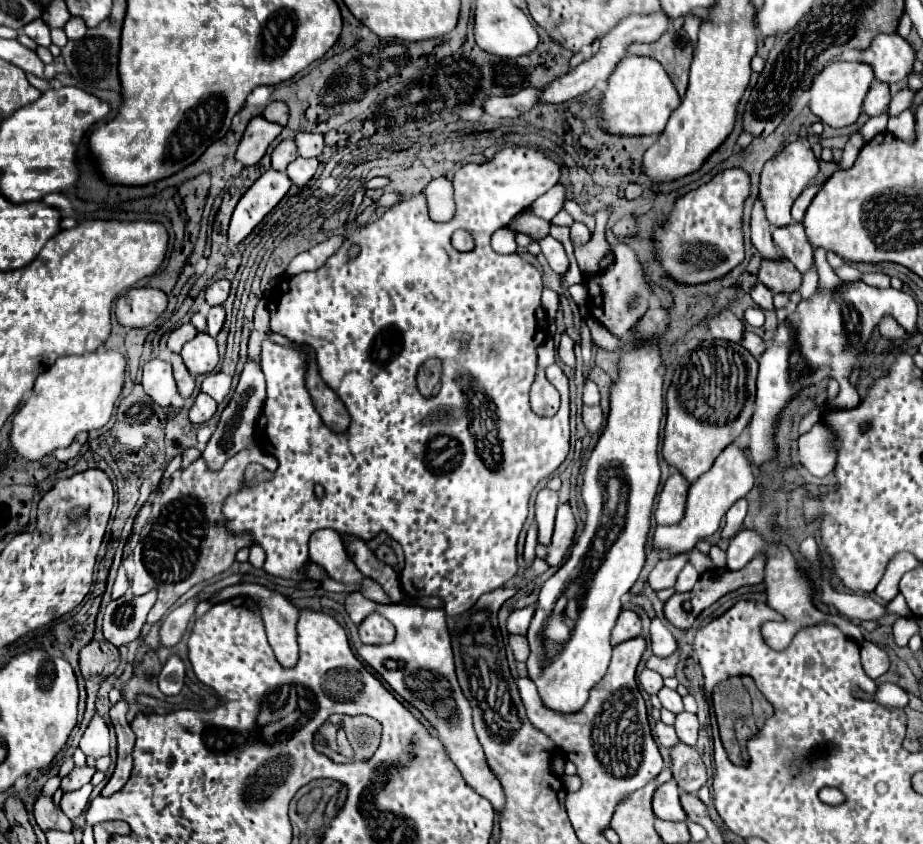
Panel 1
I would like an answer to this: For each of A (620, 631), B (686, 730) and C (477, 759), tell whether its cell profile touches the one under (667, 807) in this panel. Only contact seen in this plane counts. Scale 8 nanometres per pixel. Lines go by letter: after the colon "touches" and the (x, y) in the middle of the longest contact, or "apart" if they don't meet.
A: apart
B: apart
C: apart

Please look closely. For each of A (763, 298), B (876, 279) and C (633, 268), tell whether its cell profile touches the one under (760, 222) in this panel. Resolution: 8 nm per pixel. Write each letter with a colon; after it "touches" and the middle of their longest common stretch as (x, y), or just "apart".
A: apart
B: apart
C: apart

